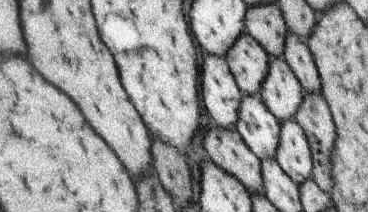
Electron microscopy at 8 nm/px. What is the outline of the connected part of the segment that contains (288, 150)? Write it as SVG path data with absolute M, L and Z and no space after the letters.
M293 118L280 120L281 131L275 159L296 184L311 178L313 158L303 128Z

